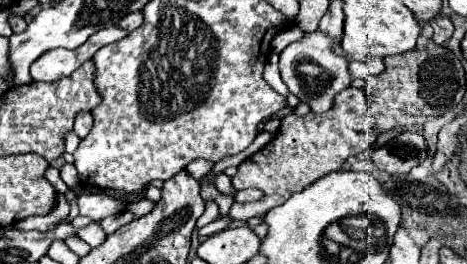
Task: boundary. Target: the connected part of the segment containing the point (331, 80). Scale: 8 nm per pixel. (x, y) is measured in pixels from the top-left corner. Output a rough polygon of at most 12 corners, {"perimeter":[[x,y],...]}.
{"perimeter":[[307,33],[281,51],[289,93],[321,115],[351,85],[331,37]]}

